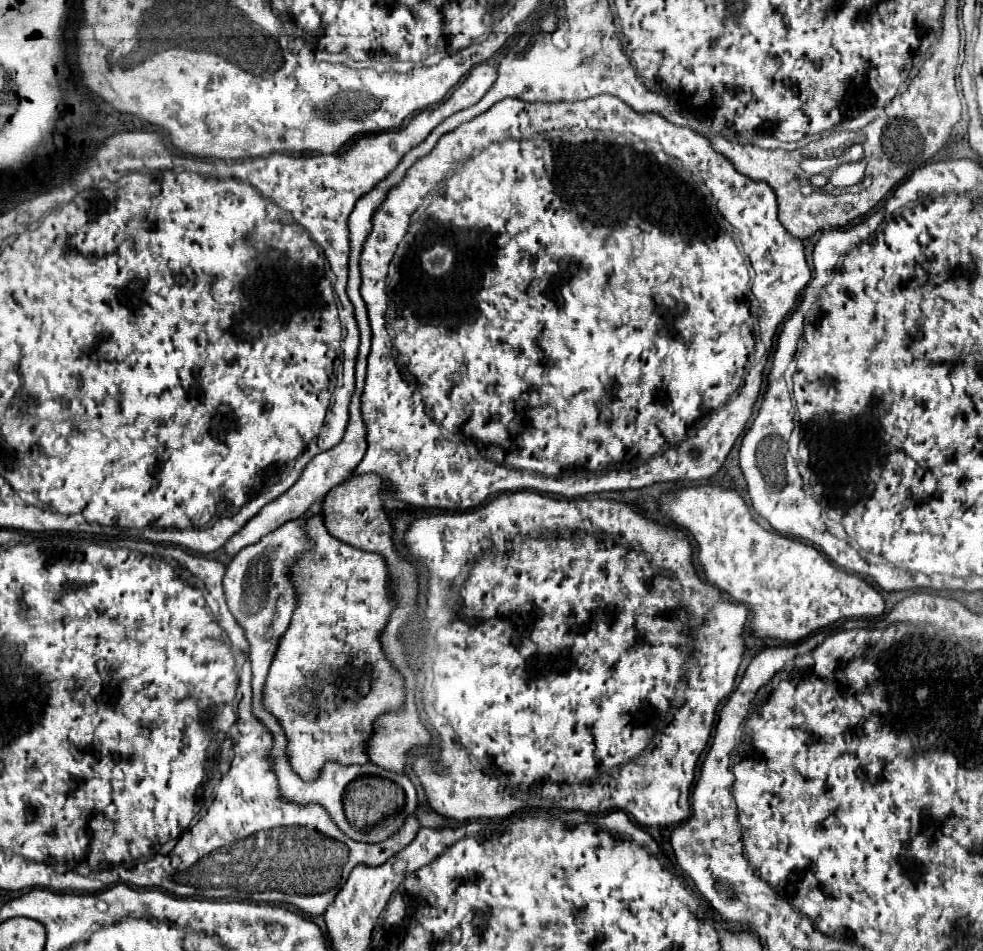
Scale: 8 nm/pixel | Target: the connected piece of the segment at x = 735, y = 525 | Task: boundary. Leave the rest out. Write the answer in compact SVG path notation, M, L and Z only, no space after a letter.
M713 486L683 488L677 494L661 496L661 512L697 542L699 562L707 574L707 582L717 586L729 600L751 608L751 628L761 638L797 642L841 618L877 618L885 610L881 594L863 578L829 564L813 546L763 530L751 518L747 504L735 490Z

